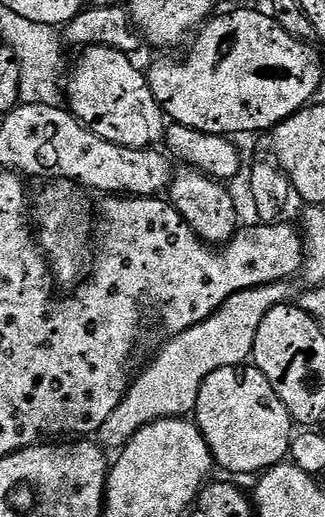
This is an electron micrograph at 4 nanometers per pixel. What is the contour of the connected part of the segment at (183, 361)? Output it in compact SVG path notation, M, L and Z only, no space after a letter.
M284 284L259 286L253 290L243 290L232 294L220 309L215 310L206 320L202 320L202 324L169 337L168 343L161 348L160 355L141 374L139 371L133 377L122 404L118 404L118 408L114 408L114 412L110 412L110 420L106 420L106 424L102 424L102 428L98 432L99 445L105 451L119 452L139 430L146 428L152 422L156 422L160 418L182 418L191 415L198 400L199 389L212 372L227 366L243 366L251 359L254 336L258 336L258 324L262 324L266 312L270 312L270 308L281 305L287 299L284 298L288 294L286 287L287 285Z

